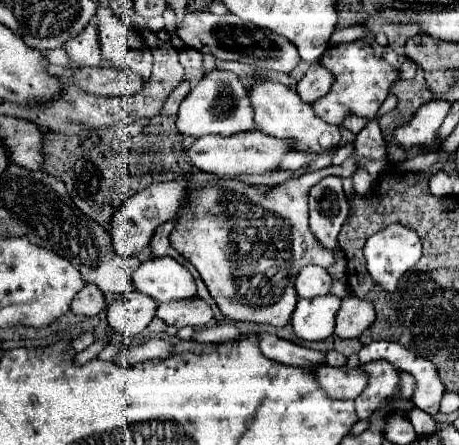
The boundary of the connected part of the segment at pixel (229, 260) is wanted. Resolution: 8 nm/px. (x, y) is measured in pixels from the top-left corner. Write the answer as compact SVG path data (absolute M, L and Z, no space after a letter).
M354 158L347 159L340 166L329 166L321 170L313 170L305 176L293 176L281 186L273 186L269 192L263 192L255 186L247 186L237 180L225 180L225 186L215 182L215 190L205 184L201 190L193 190L189 194L189 210L179 218L177 228L171 234L171 244L177 252L181 252L201 274L211 298L223 312L223 316L235 322L257 322L271 324L283 328L297 304L295 278L303 266L315 264L321 268L329 268L335 264L337 254L317 242L315 234L309 230L307 222L307 192L328 175L352 178L355 171Z

